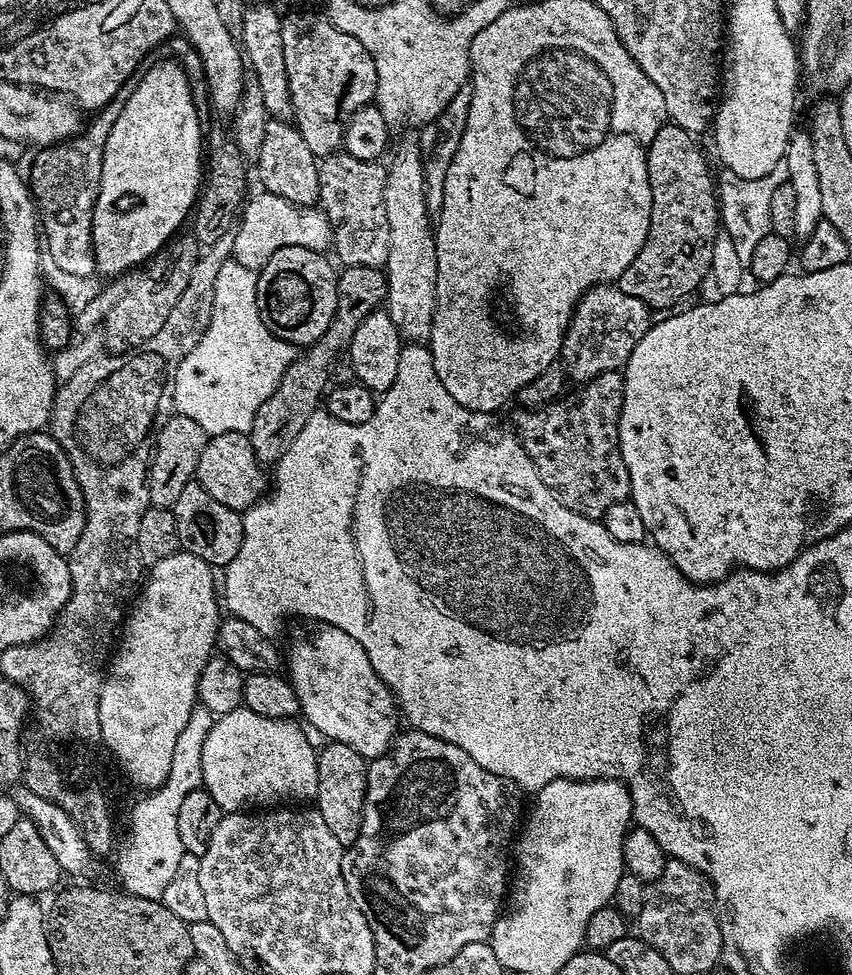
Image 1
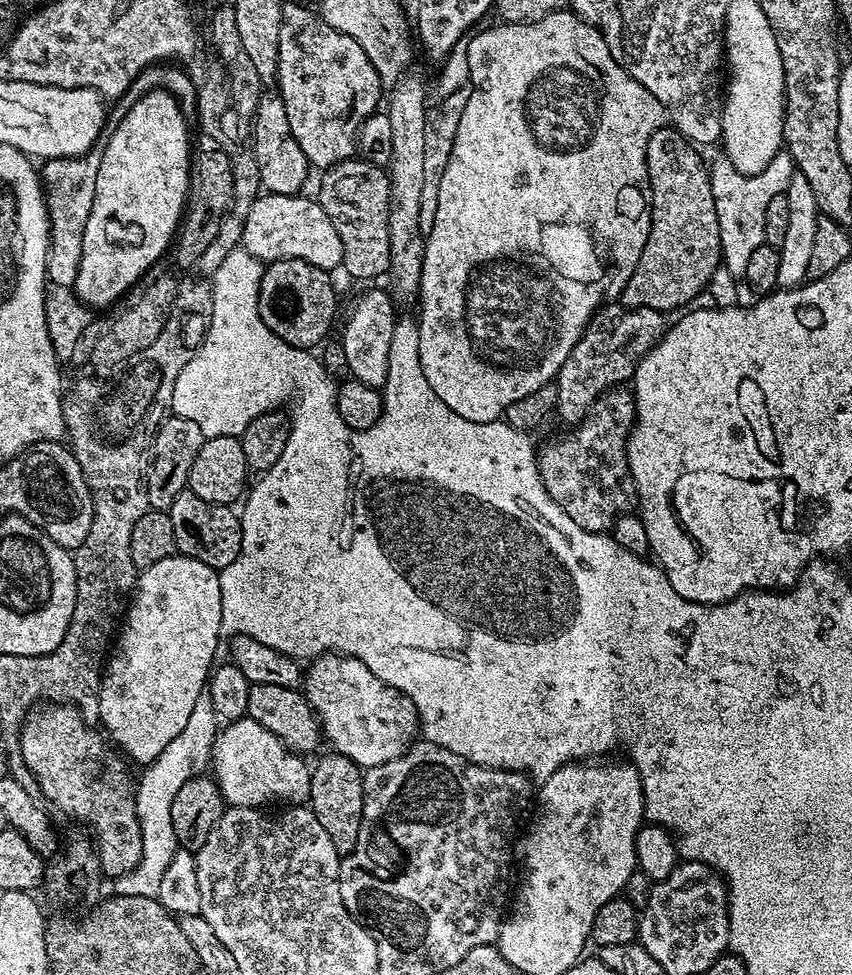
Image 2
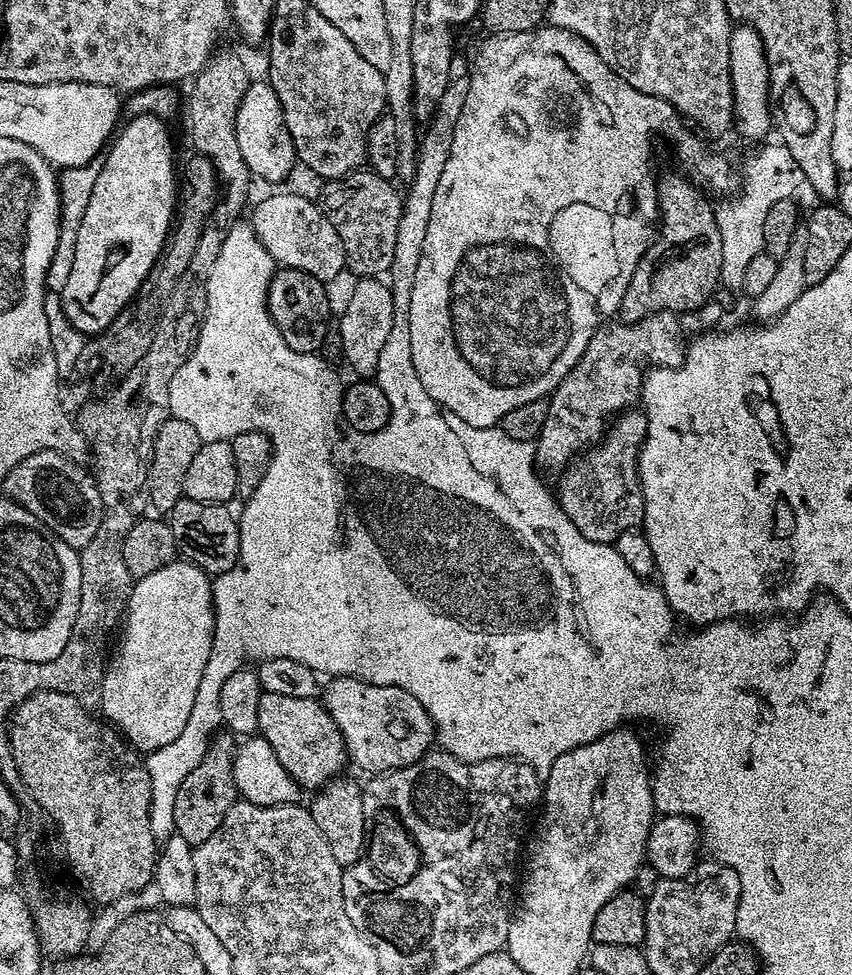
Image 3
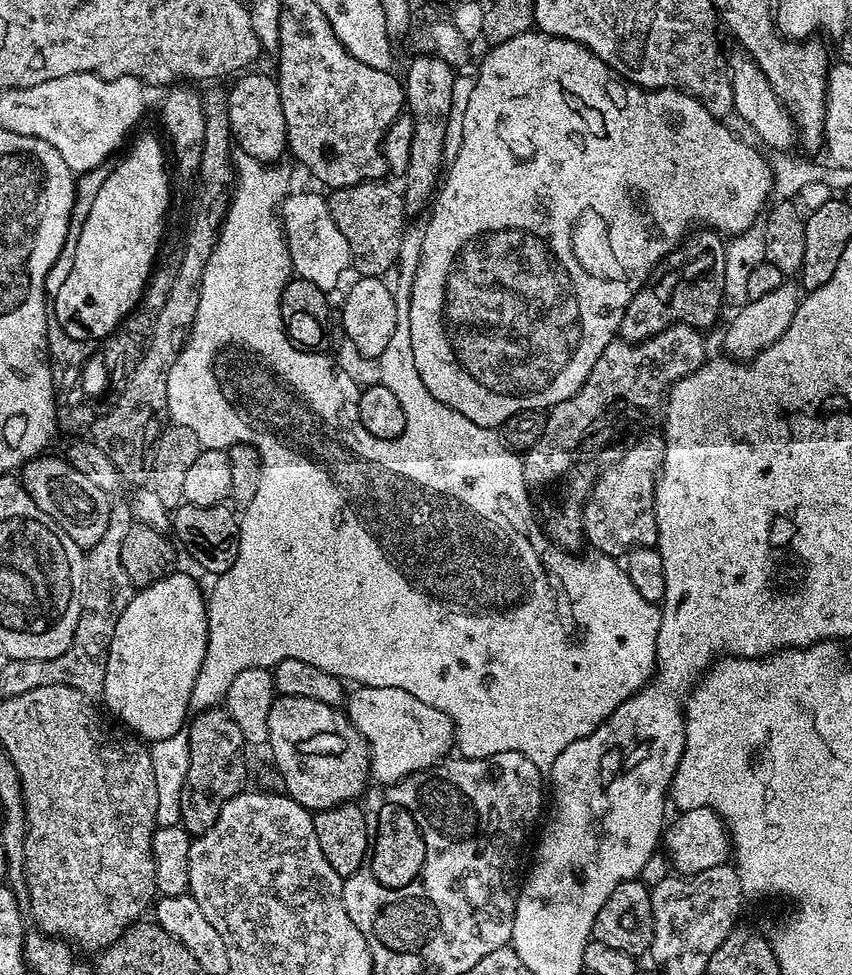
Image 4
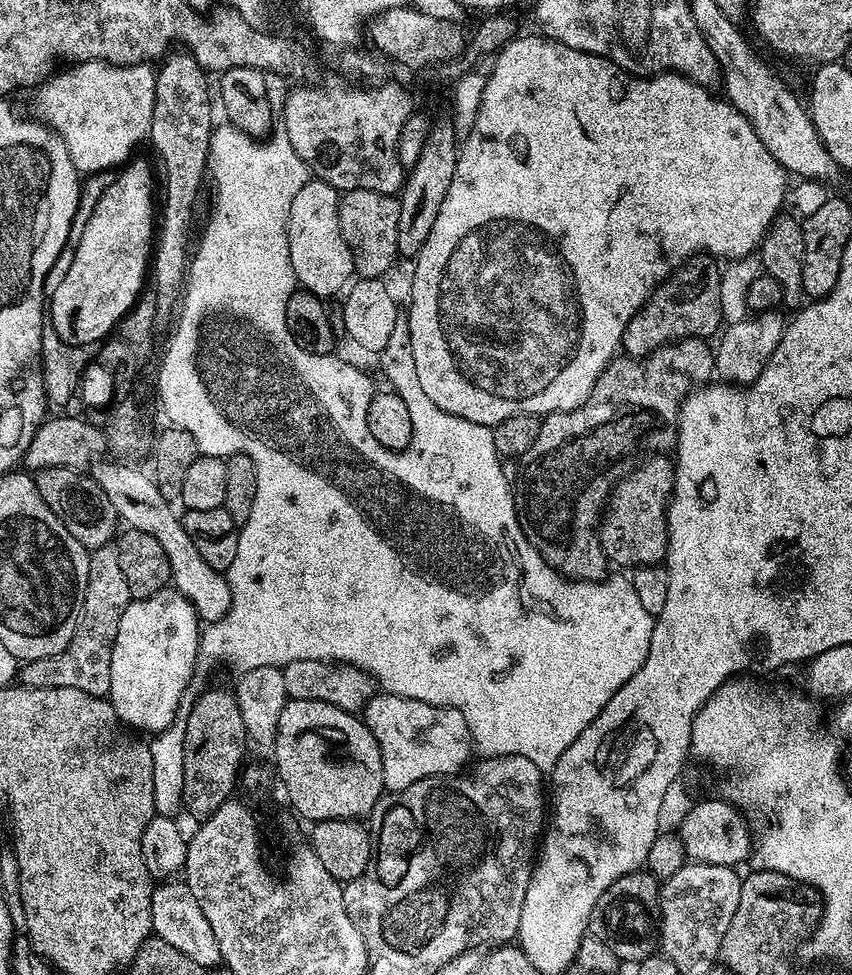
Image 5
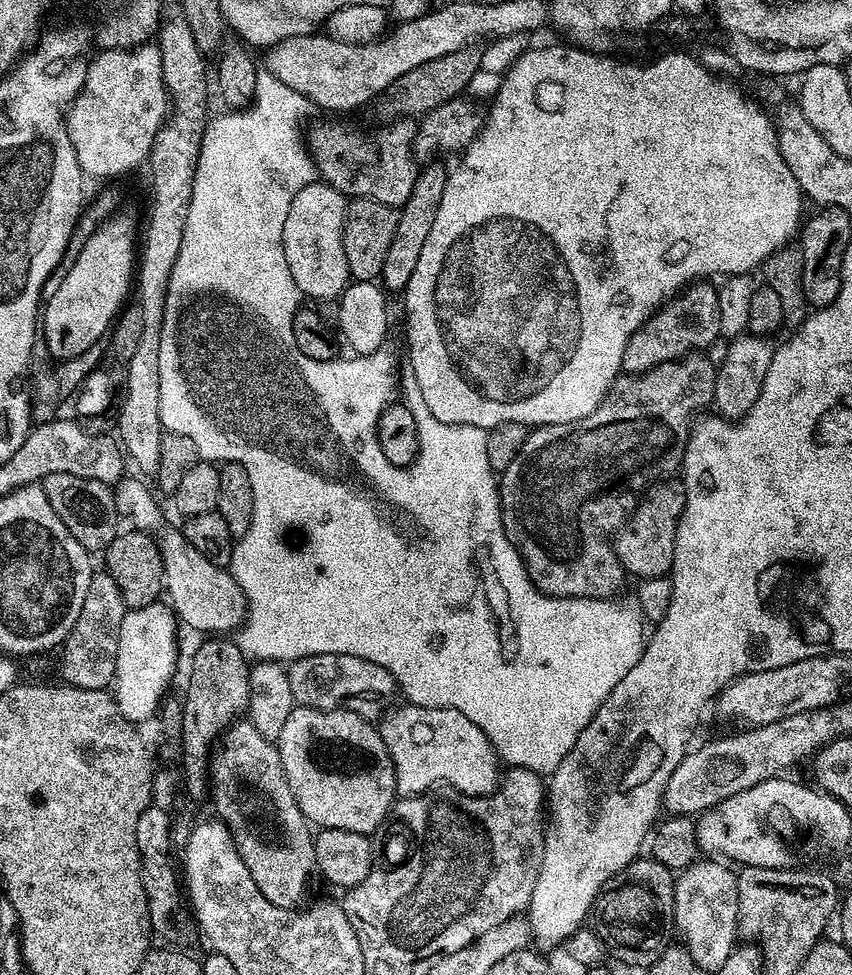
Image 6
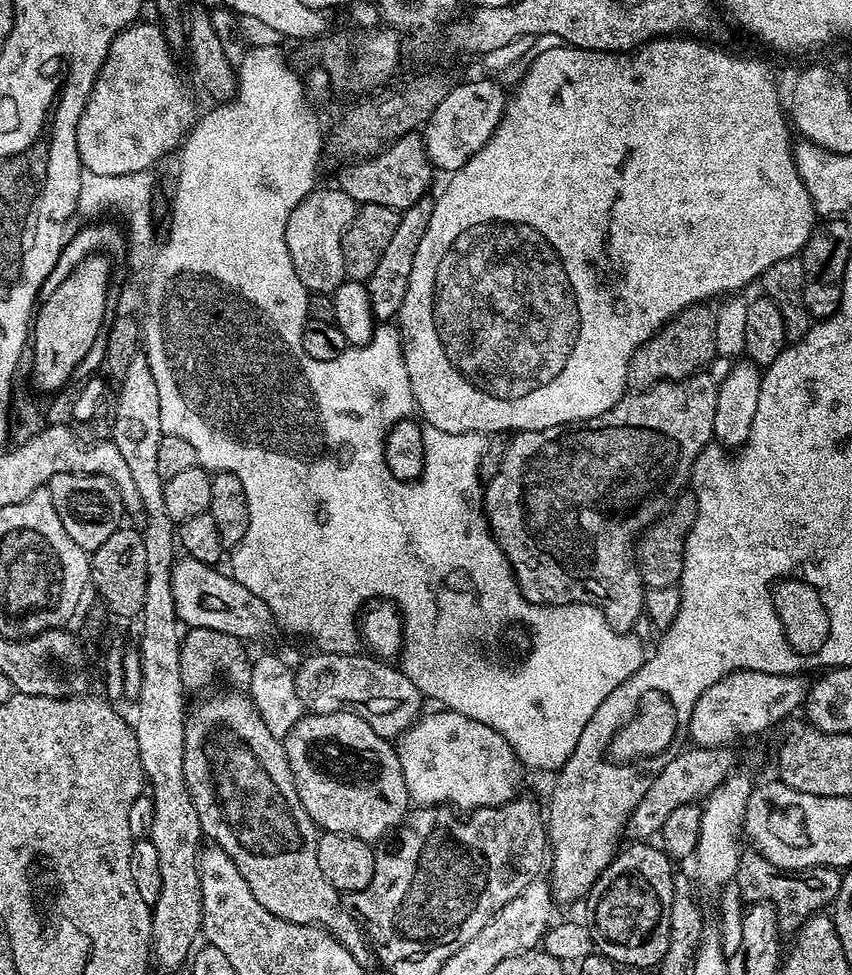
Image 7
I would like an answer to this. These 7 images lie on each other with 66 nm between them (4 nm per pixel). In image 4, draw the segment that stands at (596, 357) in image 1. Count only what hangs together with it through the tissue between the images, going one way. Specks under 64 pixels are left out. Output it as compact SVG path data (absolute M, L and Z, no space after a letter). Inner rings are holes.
M671 324L666 330L654 334L648 340L641 340L638 344L631 344L619 338L612 340L606 350L602 350L602 358L594 362L594 370L586 378L586 382L574 395L566 398L566 402L558 402L547 413L542 430L542 438L534 442L534 446L523 453L524 480L534 493L535 503L538 505L538 516L542 527L549 537L559 547L576 550L584 539L584 502L586 499L586 484L578 477L572 476L580 456L588 456L599 448L604 448L612 440L619 420L636 420L647 408L661 407L666 393L677 380L686 378L698 371L706 363L704 356L705 333L689 324Z

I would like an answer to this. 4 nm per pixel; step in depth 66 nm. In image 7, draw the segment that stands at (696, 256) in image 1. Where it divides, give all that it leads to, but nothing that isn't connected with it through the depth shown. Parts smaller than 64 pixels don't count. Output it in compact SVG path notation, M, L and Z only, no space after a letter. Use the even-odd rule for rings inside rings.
M703 303L692 304L673 320L669 320L645 344L634 350L628 367L629 385L633 389L643 390L661 384L663 380L684 380L695 372L707 369L717 356L715 318L715 311L707 303Z

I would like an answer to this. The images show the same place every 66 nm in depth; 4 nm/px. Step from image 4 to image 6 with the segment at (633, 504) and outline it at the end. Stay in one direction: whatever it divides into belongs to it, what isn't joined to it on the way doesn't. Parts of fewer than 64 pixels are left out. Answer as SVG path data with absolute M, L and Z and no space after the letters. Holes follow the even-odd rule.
M672 482L661 483L664 484L661 488L649 487L646 495L637 503L632 515L628 517L628 521L616 531L612 545L618 554L618 562L629 577L636 576L635 578L645 580L655 576L668 576L671 573L676 524L684 508L685 494L683 483L668 483Z

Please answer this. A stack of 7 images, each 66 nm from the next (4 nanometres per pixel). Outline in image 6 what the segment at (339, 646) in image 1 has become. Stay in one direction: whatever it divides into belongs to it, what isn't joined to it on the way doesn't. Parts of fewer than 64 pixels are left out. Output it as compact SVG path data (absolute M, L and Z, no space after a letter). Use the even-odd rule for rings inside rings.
M409 703L403 707L393 707L378 724L394 762L396 790L401 797L419 796L435 789L435 784L453 784L453 789L465 796L488 796L496 791L502 779L502 761L490 738L466 714L450 707L423 708Z

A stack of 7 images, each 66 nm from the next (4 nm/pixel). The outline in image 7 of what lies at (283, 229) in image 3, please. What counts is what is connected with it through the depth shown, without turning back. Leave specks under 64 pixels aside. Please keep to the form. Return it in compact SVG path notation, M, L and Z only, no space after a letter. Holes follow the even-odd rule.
M332 186L332 188L317 187L308 193L305 200L298 202L298 206L294 206L294 210L286 222L286 246L290 255L295 259L298 278L309 293L324 292L331 294L336 291L339 284L344 283L346 276L343 271L323 272L320 268L308 267L312 264L312 255L315 252L320 256L325 256L328 260L337 259L340 250L340 238L343 236L346 226L350 226L357 207L356 200L350 198L350 194L343 192L338 186ZM299 224L301 230L304 231L304 240L296 241L296 227Z

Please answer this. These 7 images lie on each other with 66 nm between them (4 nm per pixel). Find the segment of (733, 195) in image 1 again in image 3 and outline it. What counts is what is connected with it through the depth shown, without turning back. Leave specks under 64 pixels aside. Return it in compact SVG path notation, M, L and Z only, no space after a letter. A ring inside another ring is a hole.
M782 142L765 143L748 162L742 193L736 198L726 200L715 207L716 225L722 237L721 285L733 292L740 291L747 265L755 255L764 251L765 235L763 227L770 206L775 201L791 199L794 192L805 185L802 168L798 166L790 150Z

